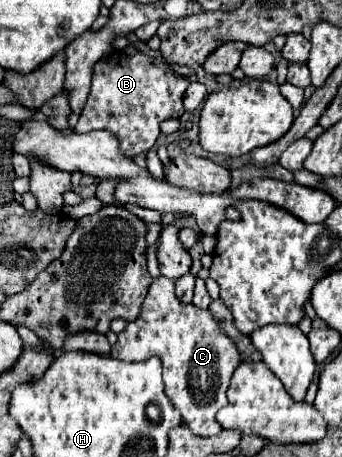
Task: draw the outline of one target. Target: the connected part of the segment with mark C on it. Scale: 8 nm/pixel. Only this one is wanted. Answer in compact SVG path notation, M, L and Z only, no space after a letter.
M159 277L151 283L149 293L145 297L145 303L141 305L141 313L135 321L127 323L125 331L119 333L117 343L111 347L113 359L137 363L137 361L147 361L153 355L163 361L163 381L165 381L165 393L171 399L173 407L181 411L181 421L191 429L191 433L199 437L213 437L221 431L221 425L215 421L215 413L225 407L227 403L227 387L231 381L233 371L239 367L239 355L237 347L221 335L219 323L213 323L213 315L209 311L201 311L195 305L183 305L177 295L175 295L175 283L171 279Z

